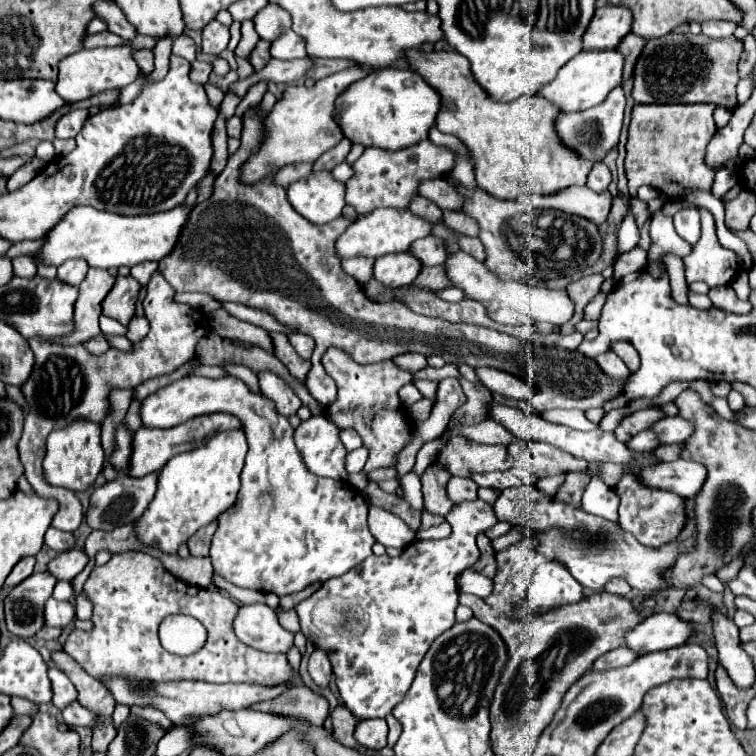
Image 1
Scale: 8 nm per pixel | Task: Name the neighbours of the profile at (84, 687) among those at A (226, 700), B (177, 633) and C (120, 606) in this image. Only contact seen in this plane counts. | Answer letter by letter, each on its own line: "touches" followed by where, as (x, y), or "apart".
A: touches (110, 691)
B: apart
C: touches (81, 666)

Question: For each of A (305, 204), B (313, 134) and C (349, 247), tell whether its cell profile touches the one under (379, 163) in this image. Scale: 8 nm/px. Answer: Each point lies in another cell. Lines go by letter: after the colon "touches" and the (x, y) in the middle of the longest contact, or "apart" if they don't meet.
A: touches (346, 193)
B: apart
C: touches (384, 207)

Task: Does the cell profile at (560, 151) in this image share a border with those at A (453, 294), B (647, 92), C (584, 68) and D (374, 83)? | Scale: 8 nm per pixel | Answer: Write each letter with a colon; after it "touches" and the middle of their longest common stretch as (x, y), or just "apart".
A: apart
B: apart
C: touches (551, 102)
D: touches (433, 88)

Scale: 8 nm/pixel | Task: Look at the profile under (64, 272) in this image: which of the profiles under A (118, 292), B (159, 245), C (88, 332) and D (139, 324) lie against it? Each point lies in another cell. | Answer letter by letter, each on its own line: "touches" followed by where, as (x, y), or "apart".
A: apart
B: touches (76, 258)
C: touches (84, 278)
D: apart

